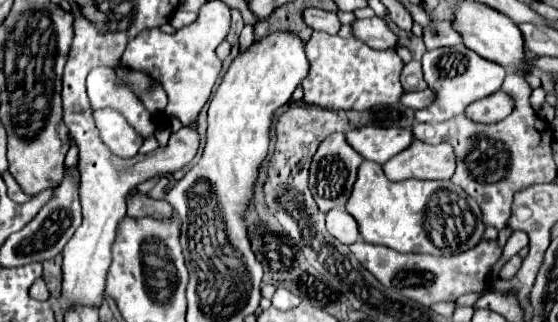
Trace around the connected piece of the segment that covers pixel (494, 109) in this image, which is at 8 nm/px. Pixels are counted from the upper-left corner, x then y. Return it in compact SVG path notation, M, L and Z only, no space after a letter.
M499 90L499 92L493 92L493 96L489 98L481 98L469 104L465 114L477 122L499 122L513 112L513 106L515 106L513 98L507 92Z

